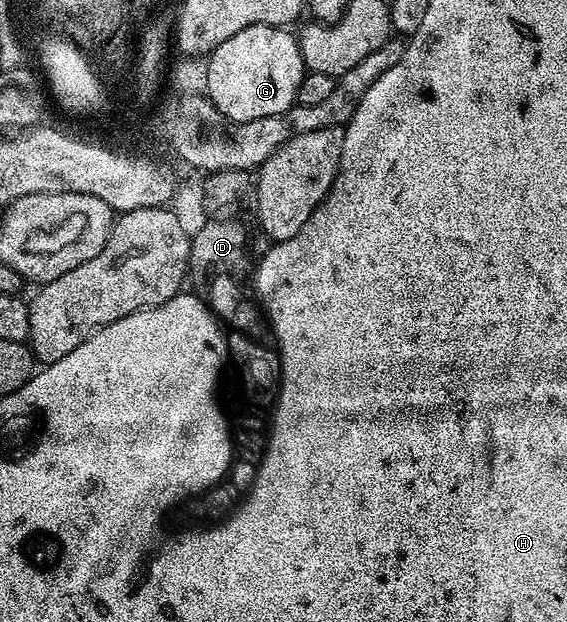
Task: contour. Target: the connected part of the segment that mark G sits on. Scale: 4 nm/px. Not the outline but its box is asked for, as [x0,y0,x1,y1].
[205,25,305,121]

